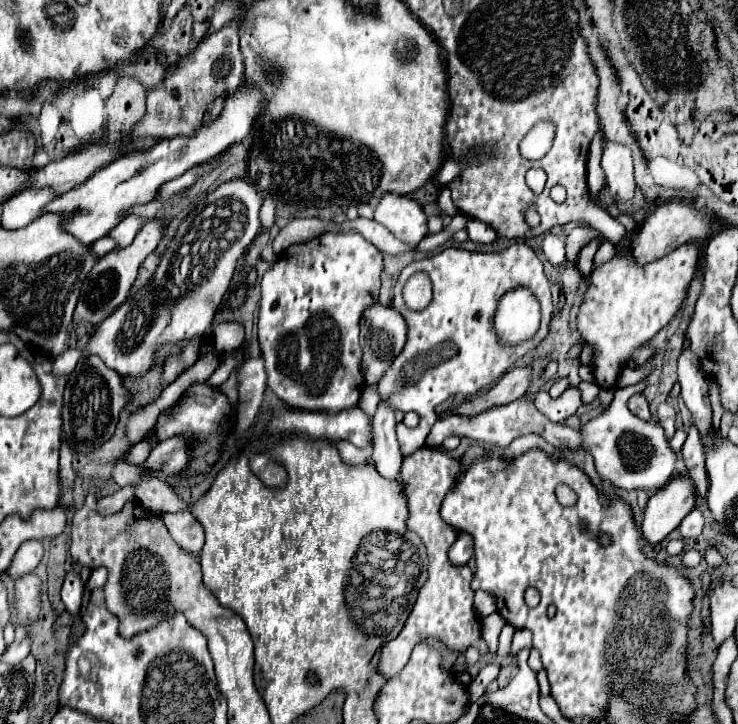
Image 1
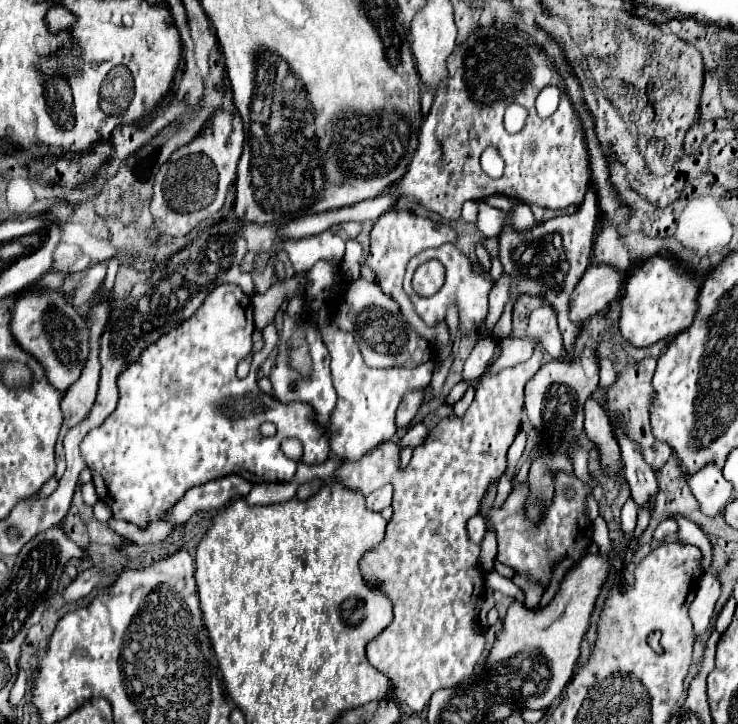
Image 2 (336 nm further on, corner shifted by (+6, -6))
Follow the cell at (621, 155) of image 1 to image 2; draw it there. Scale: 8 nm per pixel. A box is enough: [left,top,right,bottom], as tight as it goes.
[594,219,630,271]

